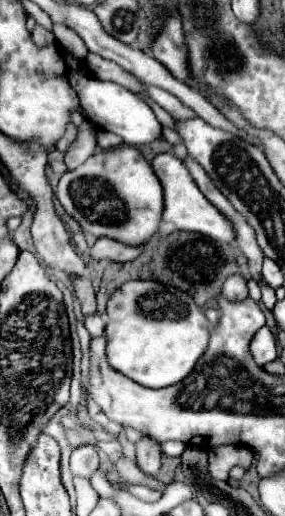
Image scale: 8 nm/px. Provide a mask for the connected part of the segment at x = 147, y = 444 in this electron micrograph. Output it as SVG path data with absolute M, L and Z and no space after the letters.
M143 436L137 444L135 444L135 460L137 460L137 466L149 474L149 476L155 476L161 468L161 444L151 438L151 436Z

